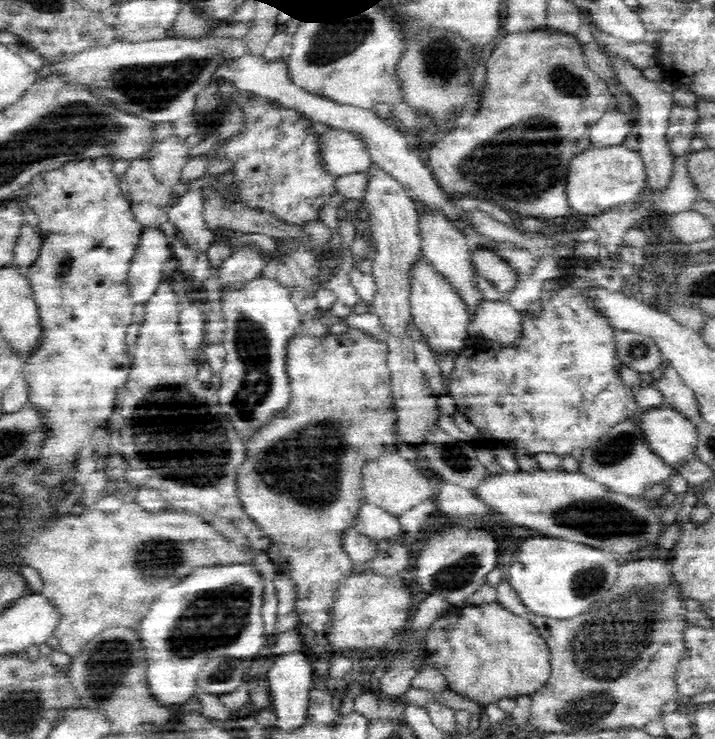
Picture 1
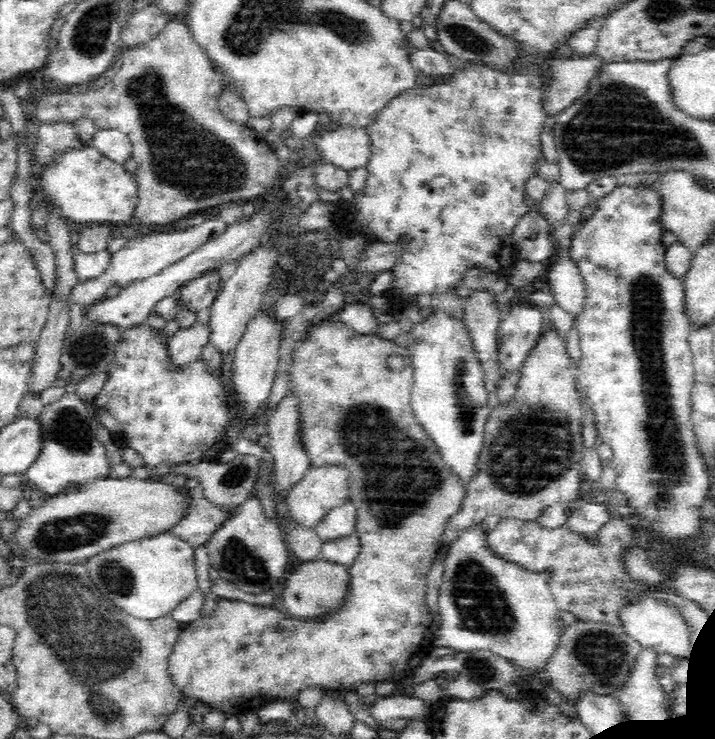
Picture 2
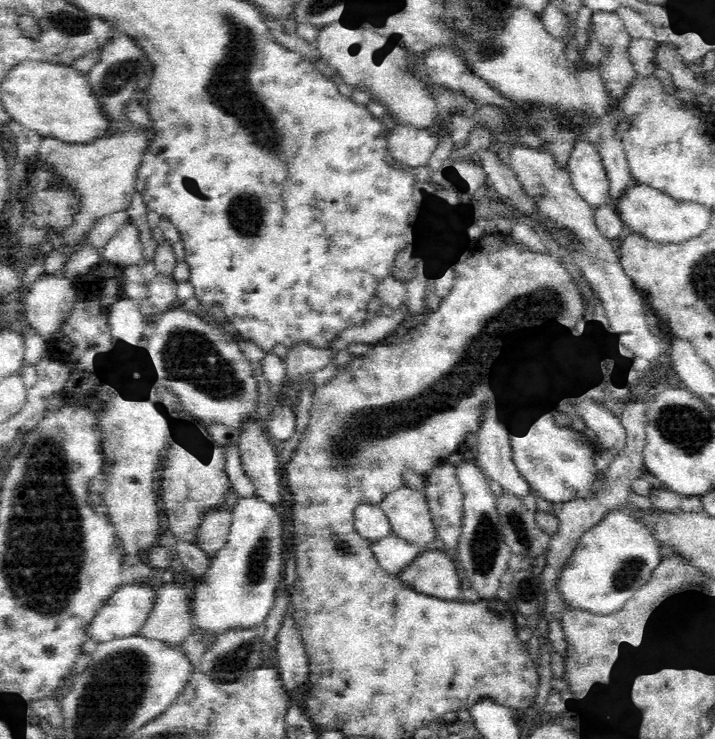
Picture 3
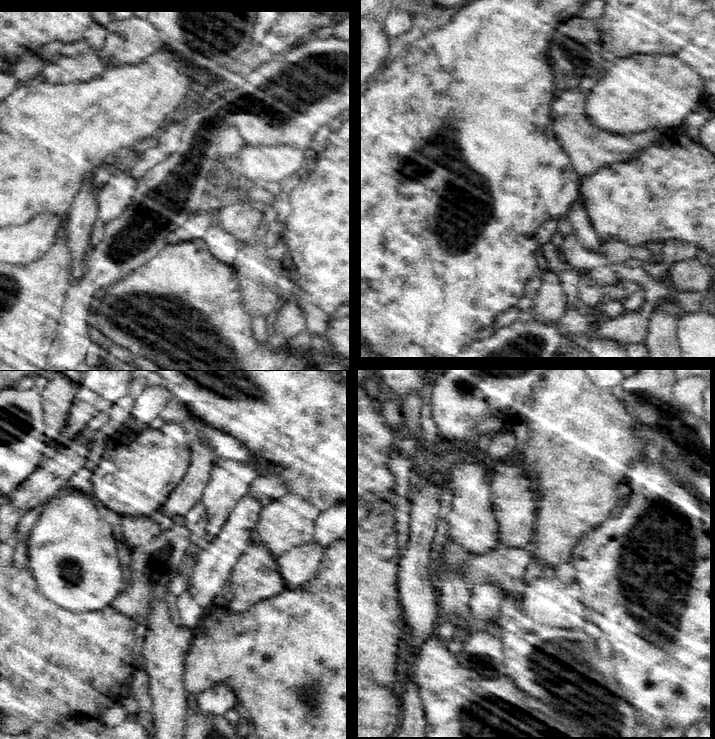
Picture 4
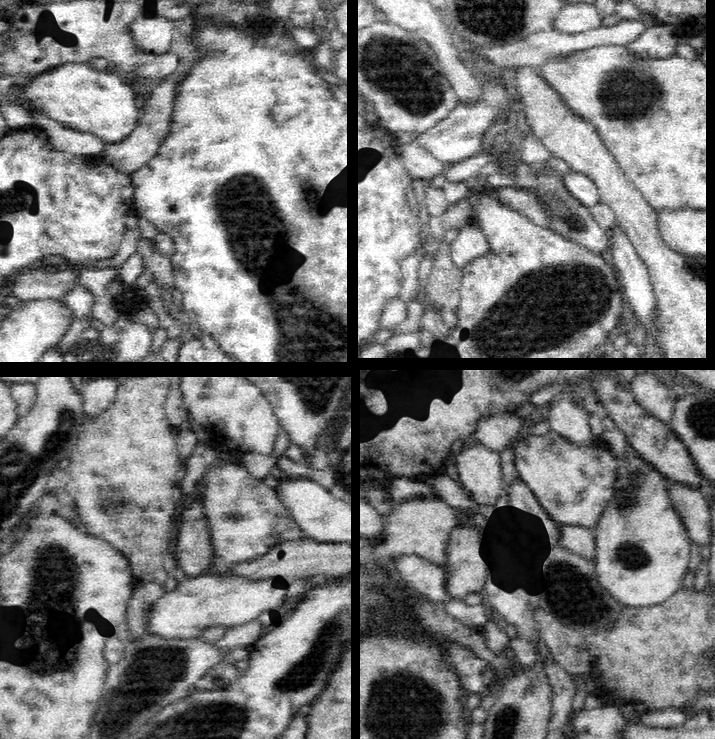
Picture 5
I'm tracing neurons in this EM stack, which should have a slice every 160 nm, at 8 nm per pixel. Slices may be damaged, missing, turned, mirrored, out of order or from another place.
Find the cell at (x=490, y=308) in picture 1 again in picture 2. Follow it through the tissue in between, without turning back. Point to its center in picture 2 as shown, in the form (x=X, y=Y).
(x=185, y=347)

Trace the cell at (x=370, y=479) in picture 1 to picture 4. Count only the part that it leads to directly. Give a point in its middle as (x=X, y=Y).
(x=288, y=522)

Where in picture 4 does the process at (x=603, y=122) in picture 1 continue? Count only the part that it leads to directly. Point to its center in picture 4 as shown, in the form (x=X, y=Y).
(x=112, y=200)

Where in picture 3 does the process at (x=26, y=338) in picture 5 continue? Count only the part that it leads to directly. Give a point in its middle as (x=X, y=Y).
(x=1, y=353)

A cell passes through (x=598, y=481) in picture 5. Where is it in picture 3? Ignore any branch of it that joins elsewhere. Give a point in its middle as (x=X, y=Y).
(x=558, y=464)

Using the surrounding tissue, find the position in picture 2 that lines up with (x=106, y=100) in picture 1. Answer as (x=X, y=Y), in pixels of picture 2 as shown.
(x=608, y=100)

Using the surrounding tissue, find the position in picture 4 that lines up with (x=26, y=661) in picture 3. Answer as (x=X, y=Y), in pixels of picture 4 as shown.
(x=682, y=659)

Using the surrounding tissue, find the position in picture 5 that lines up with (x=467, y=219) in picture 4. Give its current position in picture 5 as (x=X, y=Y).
(x=239, y=224)

